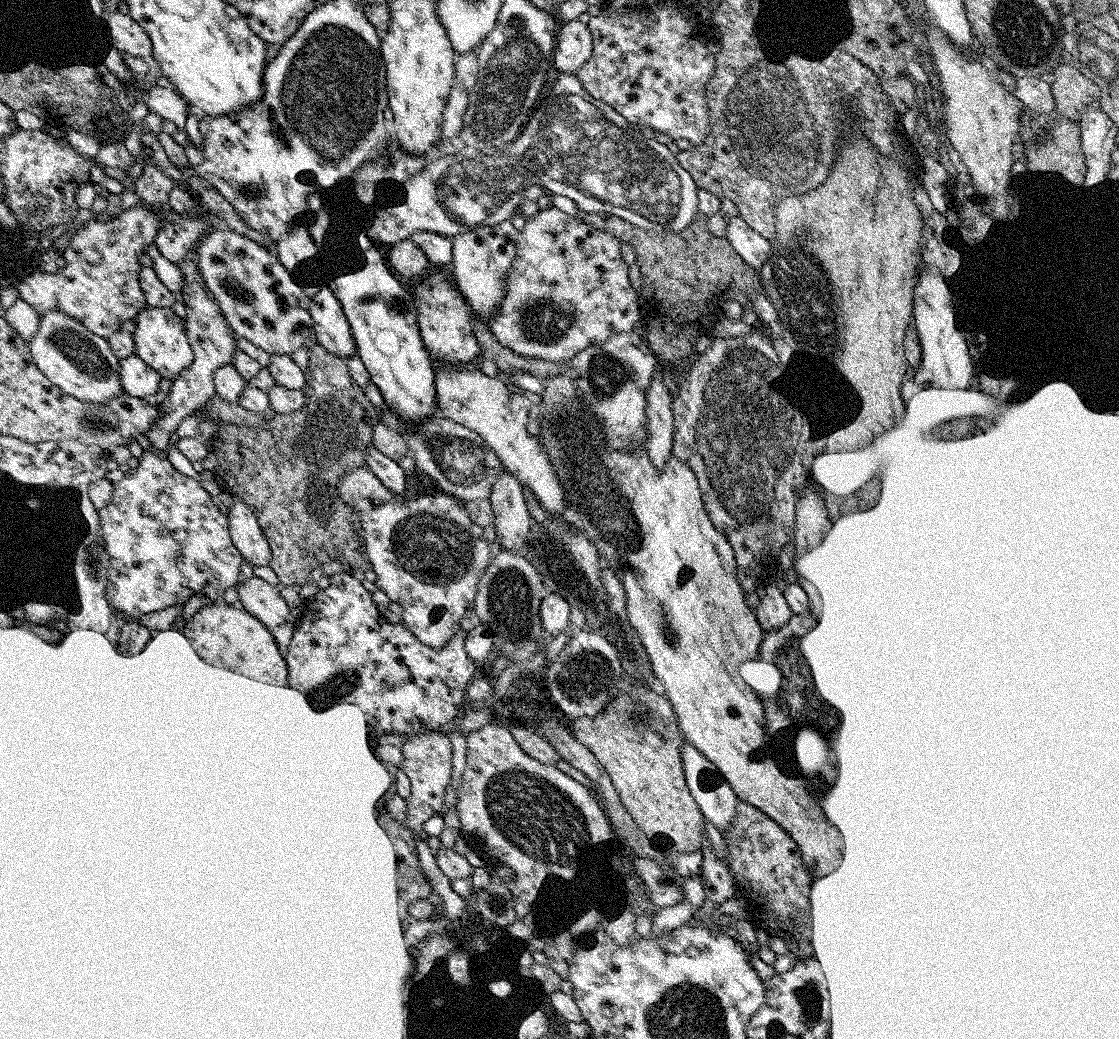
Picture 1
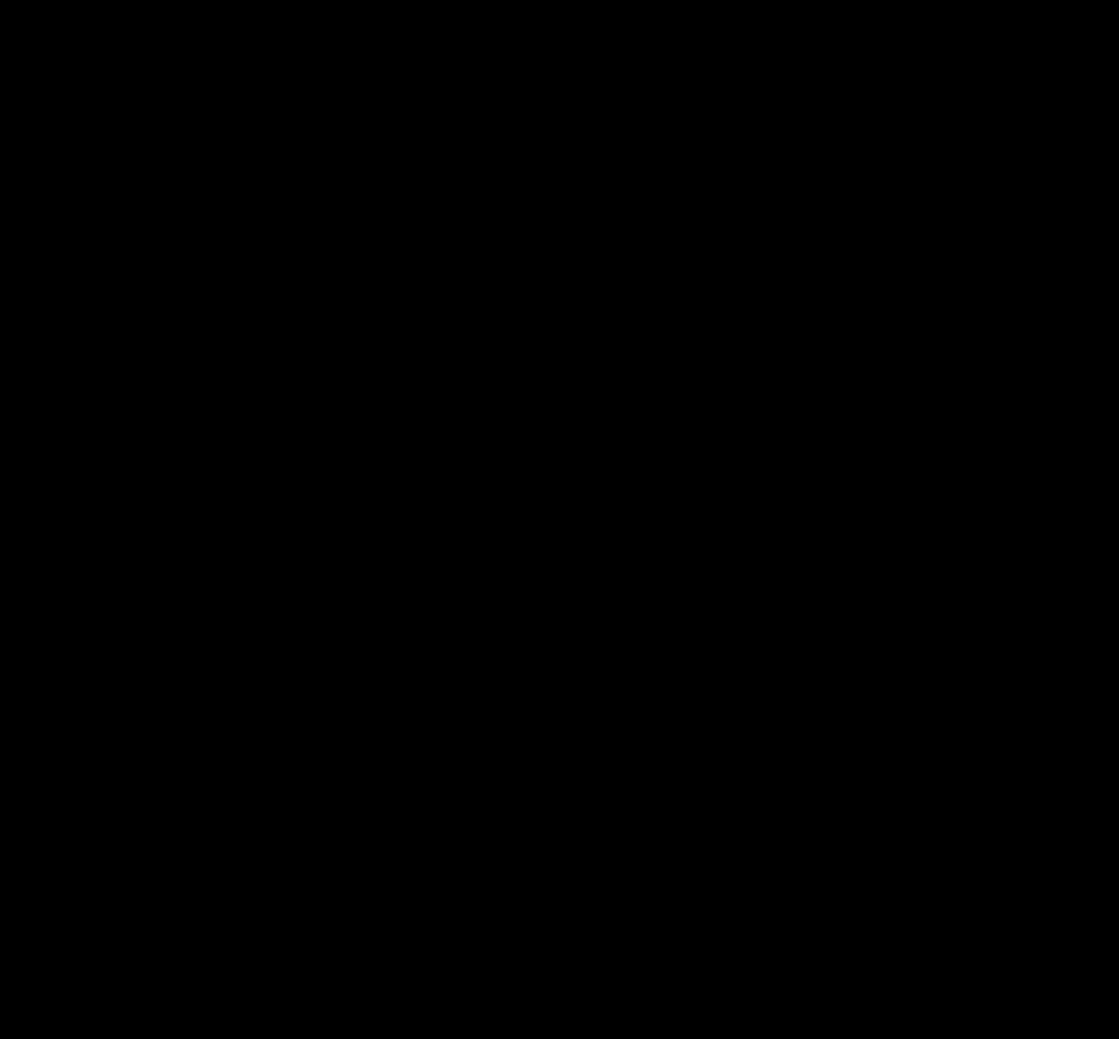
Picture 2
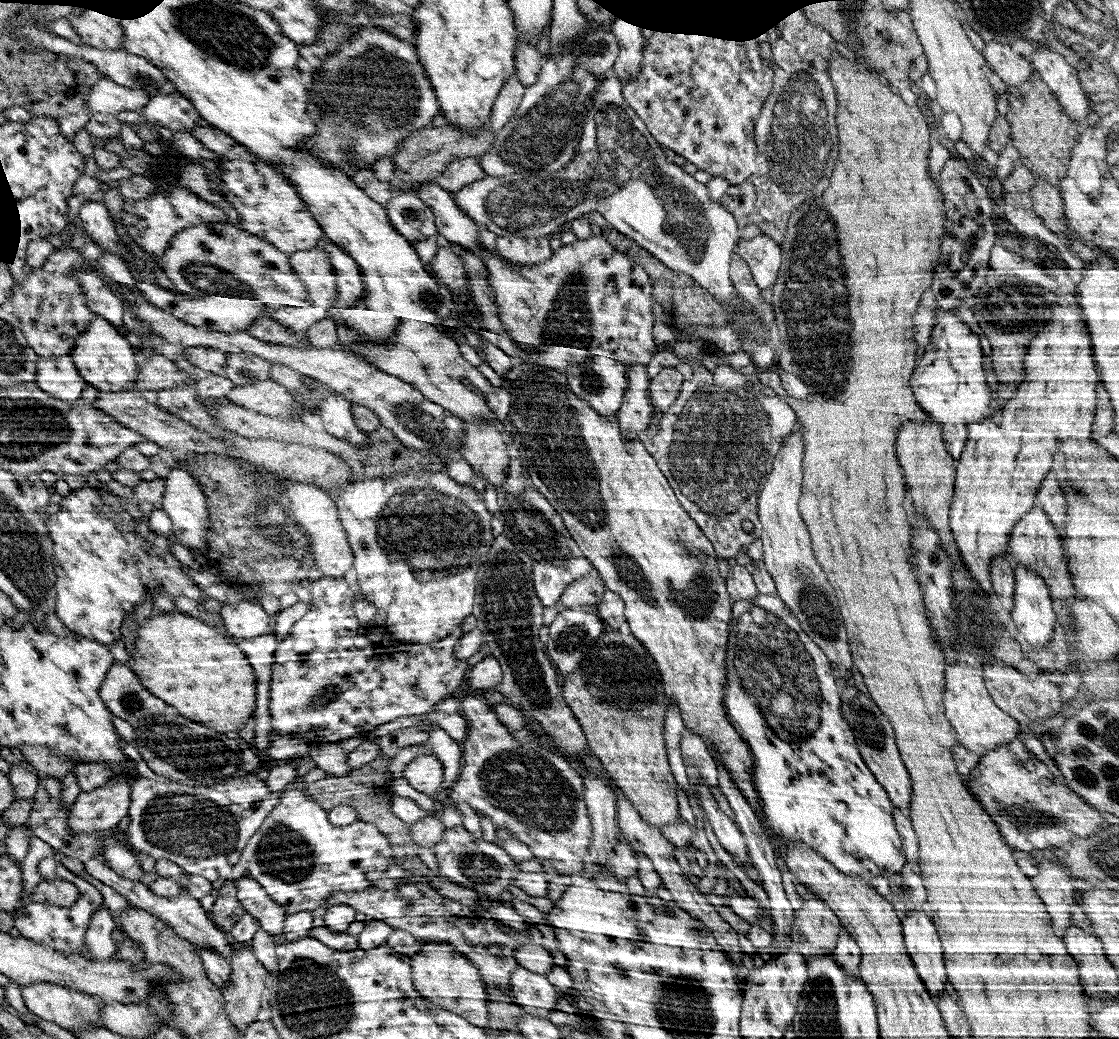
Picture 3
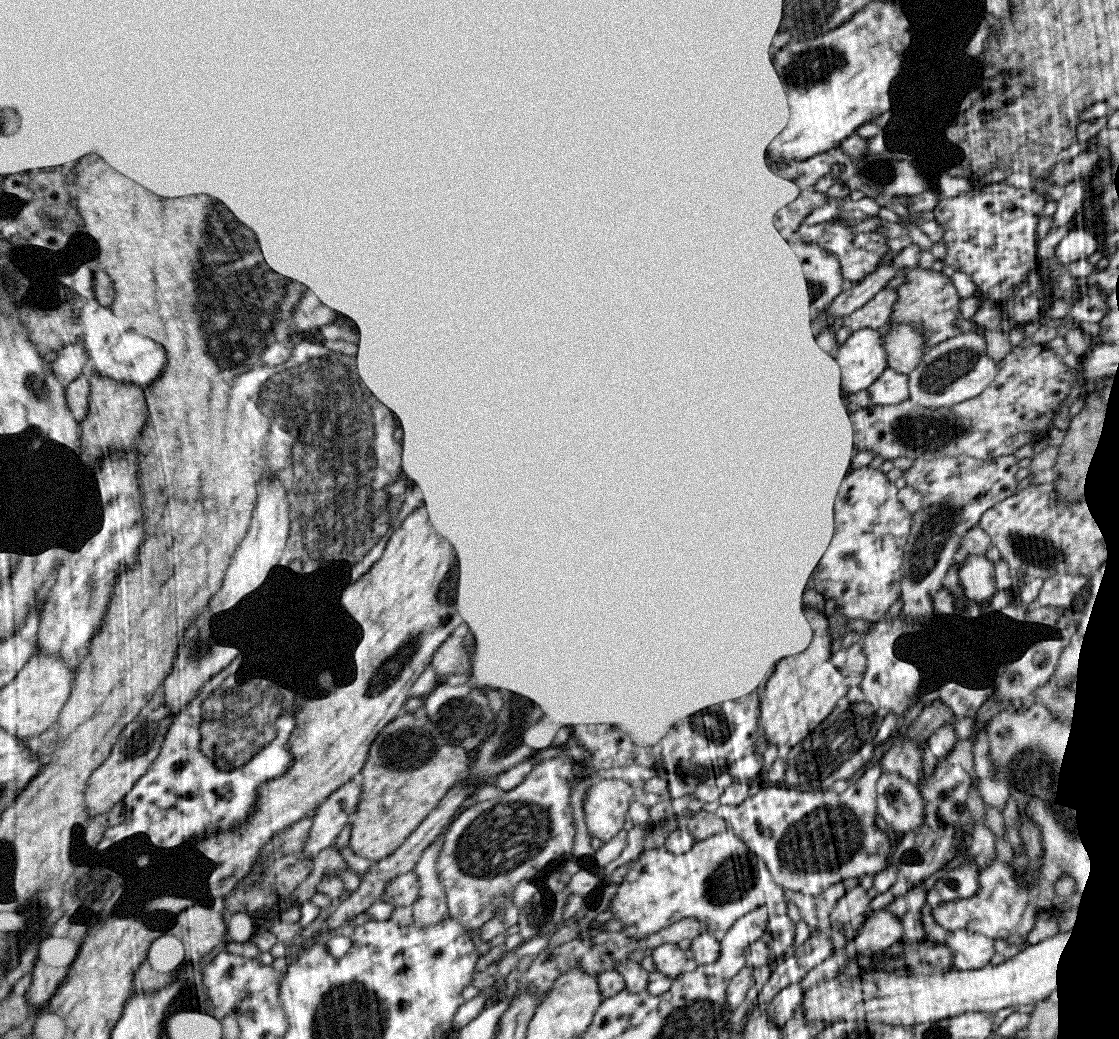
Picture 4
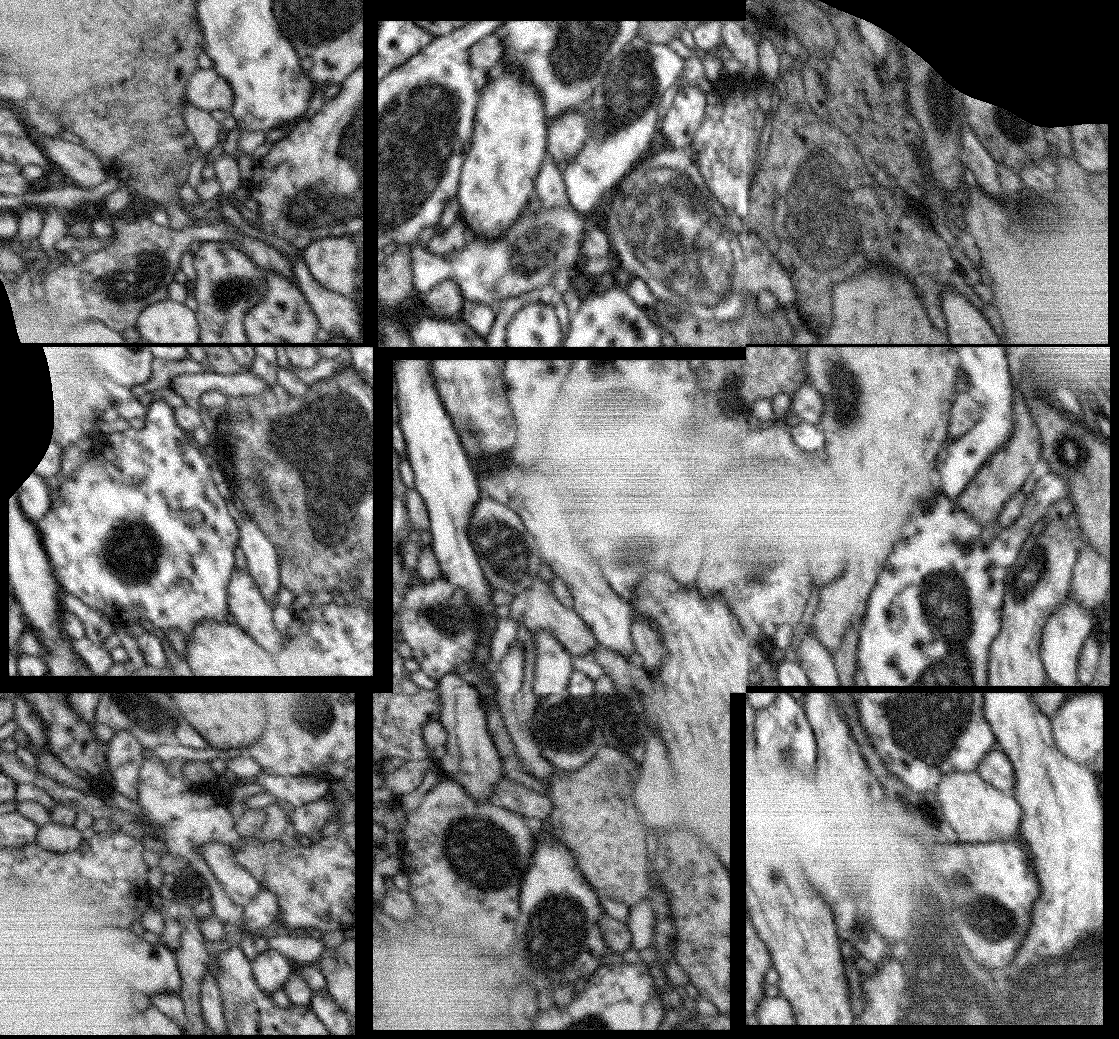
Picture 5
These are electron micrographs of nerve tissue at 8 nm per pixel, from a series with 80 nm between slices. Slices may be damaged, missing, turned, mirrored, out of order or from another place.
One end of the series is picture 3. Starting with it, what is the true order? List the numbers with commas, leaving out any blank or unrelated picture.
3, 4, 1, 5

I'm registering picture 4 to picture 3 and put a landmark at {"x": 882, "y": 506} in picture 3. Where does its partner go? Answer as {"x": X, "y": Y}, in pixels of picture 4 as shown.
{"x": 157, "y": 490}

